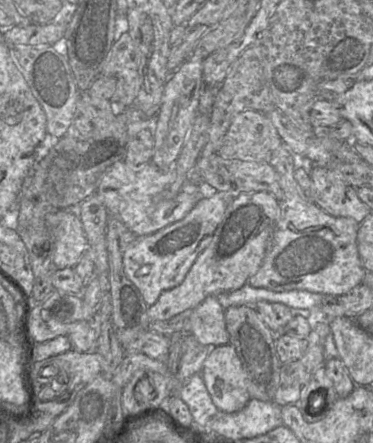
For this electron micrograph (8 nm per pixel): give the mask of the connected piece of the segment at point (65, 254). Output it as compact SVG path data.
M58 210L45 218L54 241L53 267L74 268L87 250L80 218L69 210Z

